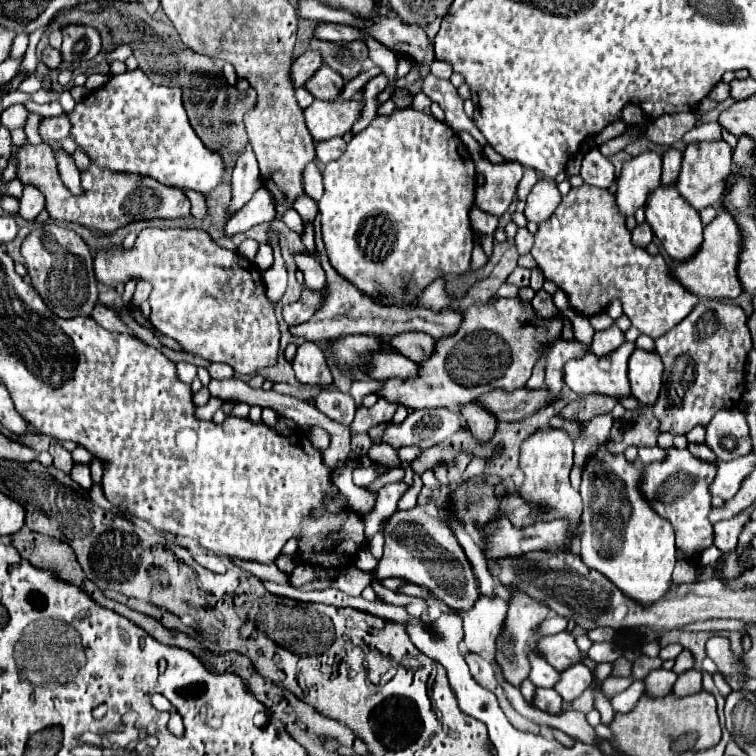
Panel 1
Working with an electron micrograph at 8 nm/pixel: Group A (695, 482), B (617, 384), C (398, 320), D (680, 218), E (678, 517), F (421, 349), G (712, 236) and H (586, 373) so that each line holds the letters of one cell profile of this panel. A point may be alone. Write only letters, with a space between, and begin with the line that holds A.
A E
B H
C
D
F
G

